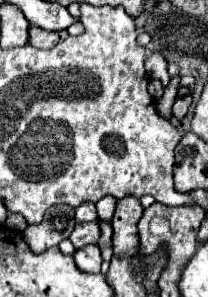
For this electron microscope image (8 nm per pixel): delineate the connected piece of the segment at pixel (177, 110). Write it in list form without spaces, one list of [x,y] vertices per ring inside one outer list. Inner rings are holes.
[[[191,96],[177,98],[175,104],[173,104],[173,116],[175,116],[177,120],[181,120],[181,118],[189,112],[189,106],[191,106]]]

